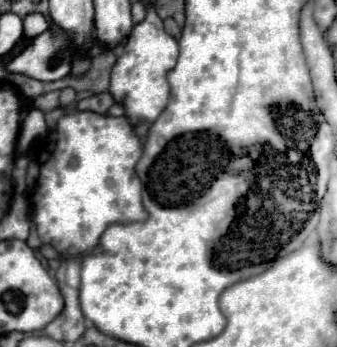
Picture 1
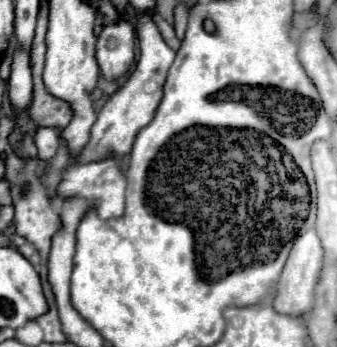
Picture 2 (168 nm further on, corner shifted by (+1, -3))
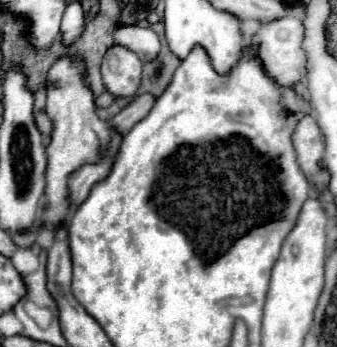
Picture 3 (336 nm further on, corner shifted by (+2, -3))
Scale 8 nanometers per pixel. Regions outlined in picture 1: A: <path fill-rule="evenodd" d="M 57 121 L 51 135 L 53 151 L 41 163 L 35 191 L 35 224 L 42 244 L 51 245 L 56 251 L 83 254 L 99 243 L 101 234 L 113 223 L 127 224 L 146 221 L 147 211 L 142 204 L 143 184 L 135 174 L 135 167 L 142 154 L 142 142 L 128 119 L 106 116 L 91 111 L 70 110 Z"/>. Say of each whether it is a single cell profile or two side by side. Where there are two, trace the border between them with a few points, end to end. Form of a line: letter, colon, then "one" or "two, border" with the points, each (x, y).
A: one

